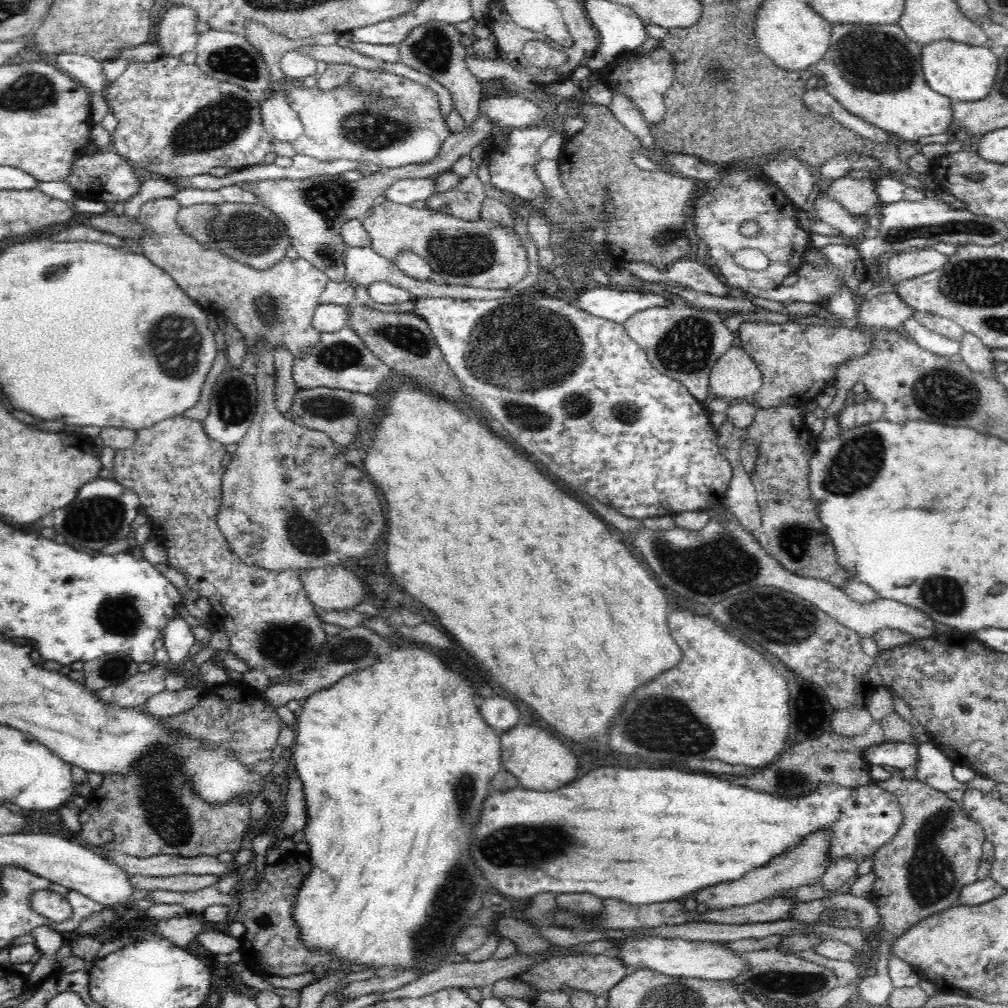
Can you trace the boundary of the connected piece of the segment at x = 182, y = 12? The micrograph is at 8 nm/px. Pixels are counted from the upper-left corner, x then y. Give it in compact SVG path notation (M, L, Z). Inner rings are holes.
M170 7L161 18L156 19L157 45L162 48L161 56L180 59L183 54L196 48L199 36L196 31L198 17L192 8Z

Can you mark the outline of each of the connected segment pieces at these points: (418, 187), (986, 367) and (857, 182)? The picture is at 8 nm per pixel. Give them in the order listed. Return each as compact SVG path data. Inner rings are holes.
M403 178L392 182L382 196L395 204L414 205L418 201L430 199L434 193L433 178Z
M964 333L960 342L960 355L970 369L984 375L993 375L996 363L993 350L984 346L980 338L972 333Z
M849 175L823 182L820 191L838 202L850 215L866 216L880 204L872 179L855 179Z

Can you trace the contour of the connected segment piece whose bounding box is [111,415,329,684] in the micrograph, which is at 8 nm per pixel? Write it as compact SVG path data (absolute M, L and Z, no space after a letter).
M180 415L167 418L165 421L154 425L152 428L136 431L136 440L130 448L115 450L114 467L111 471L111 477L114 478L116 482L138 495L142 511L146 513L146 516L153 522L152 538L158 541L166 550L168 558L166 565L176 569L184 575L188 589L199 593L199 596L204 596L204 598L209 600L212 609L207 622L215 628L217 628L217 626L224 627L224 633L229 642L229 645L226 647L227 654L236 656L238 659L245 662L252 670L263 670L269 677L271 684L282 684L282 682L288 682L289 684L290 682L298 682L300 684L303 680L303 676L313 667L313 662L318 656L318 653L329 641L329 634L324 630L324 625L326 625L326 623L320 619L318 610L316 610L314 604L310 602L308 592L304 589L304 584L302 583L301 573L265 572L260 568L251 568L240 562L238 558L235 558L229 550L228 542L224 540L224 535L220 534L220 529L218 525L216 525L216 512L218 508L220 508L221 486L226 468L225 462L228 458L229 455L226 452L226 445L222 445L222 443L213 441L212 438L208 437L202 426L202 421L192 420L184 415Z

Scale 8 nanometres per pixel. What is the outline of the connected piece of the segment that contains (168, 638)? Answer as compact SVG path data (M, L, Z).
M180 617L174 618L163 632L165 649L169 654L168 666L171 671L179 671L188 656L188 650L195 644L192 629Z

